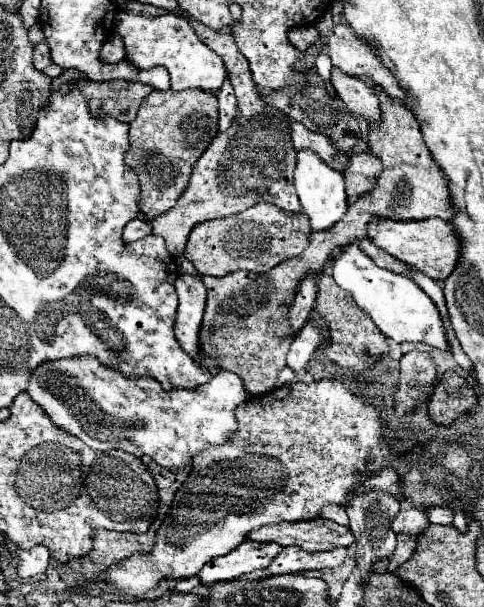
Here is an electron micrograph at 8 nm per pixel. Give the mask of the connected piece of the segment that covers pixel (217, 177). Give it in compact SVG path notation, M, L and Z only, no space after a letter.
M189 19L189 23L195 27L199 39L209 45L225 63L229 71L231 85L235 89L237 97L237 115L235 123L227 131L221 131L203 157L193 167L193 175L189 181L187 191L179 197L177 205L167 211L165 215L159 215L151 221L153 235L159 235L167 241L167 251L173 259L179 259L185 251L189 233L195 225L215 219L215 217L227 217L239 211L249 209L251 205L259 201L267 201L273 205L279 205L279 209L285 211L299 211L299 199L295 195L295 187L291 183L291 175L295 171L295 159L297 151L291 143L291 131L287 123L287 115L281 111L267 107L261 101L261 95L255 87L255 81L251 79L249 63L239 53L233 37L229 31L211 31L203 23Z

